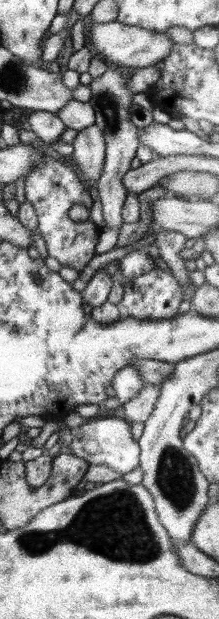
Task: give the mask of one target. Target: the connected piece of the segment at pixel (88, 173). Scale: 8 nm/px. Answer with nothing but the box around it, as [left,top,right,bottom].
[71,123,105,189]

